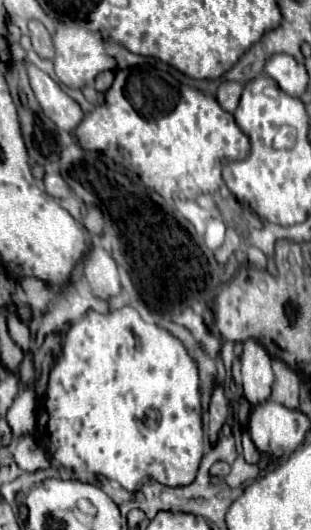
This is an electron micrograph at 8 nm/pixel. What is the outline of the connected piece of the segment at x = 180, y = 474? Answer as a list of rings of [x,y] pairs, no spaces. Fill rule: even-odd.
[[[122,307],[122,309],[112,311],[108,315],[98,315],[98,313],[92,311],[92,315],[88,315],[86,319],[82,319],[80,323],[76,323],[76,325],[70,327],[70,331],[66,333],[62,351],[56,357],[56,361],[52,365],[52,371],[50,371],[50,377],[48,377],[48,389],[46,389],[44,409],[48,413],[48,435],[50,435],[48,455],[52,459],[56,459],[60,465],[68,467],[68,469],[84,469],[84,471],[90,471],[94,475],[102,475],[106,479],[118,481],[128,491],[140,489],[140,483],[142,483],[144,477],[156,479],[158,483],[168,485],[168,487],[188,485],[196,477],[200,459],[204,455],[204,431],[202,431],[202,407],[200,407],[198,367],[196,367],[194,359],[188,355],[186,347],[176,337],[172,337],[166,329],[156,327],[156,325],[144,325],[144,327],[138,327],[138,331],[128,329],[128,307]]]

